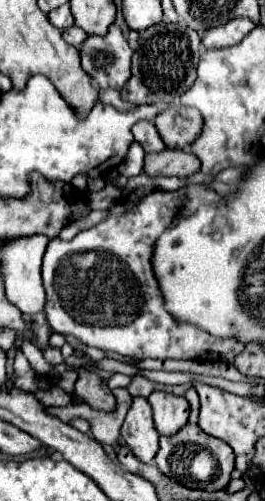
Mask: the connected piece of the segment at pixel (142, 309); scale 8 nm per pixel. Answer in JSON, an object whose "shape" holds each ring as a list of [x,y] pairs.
{"shape":[[[188,185],[178,191],[154,191],[132,199],[122,195],[108,209],[108,217],[98,225],[80,231],[72,241],[52,239],[46,247],[46,255],[42,261],[42,283],[46,289],[46,305],[44,313],[48,325],[56,333],[76,335],[82,343],[90,347],[98,347],[102,351],[116,351],[124,357],[134,359],[194,359],[194,361],[214,361],[226,359],[232,361],[242,349],[242,343],[236,339],[220,339],[212,337],[206,331],[198,331],[198,327],[176,323],[168,311],[164,311],[164,301],[158,289],[156,277],[152,275],[152,247],[164,229],[174,225],[178,217],[188,217],[198,211],[204,203],[216,203],[222,197],[204,185]]]}

